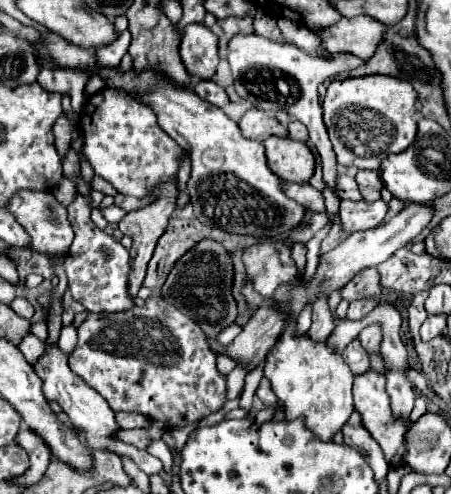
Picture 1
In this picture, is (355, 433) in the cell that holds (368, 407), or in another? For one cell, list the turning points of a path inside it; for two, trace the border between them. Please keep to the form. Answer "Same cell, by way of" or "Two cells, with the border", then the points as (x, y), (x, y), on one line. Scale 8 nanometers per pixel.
Two cells, with the border (354, 410), (359, 411), (364, 427), (376, 440), (376, 445), (379, 445), (380, 449), (383, 450), (385, 460), (390, 464), (390, 467)

